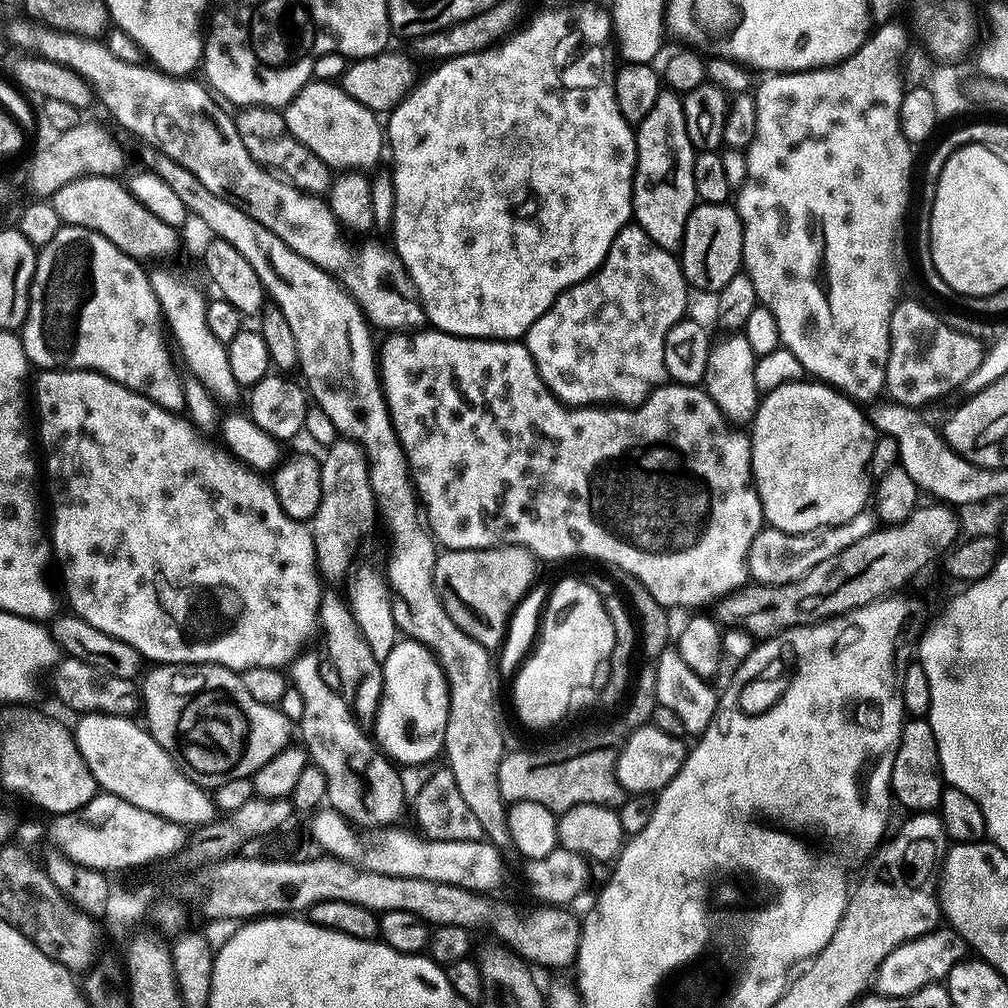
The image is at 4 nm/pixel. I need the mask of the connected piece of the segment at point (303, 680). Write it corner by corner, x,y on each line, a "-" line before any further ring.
305,650
290,665
290,684
302,694
302,718
298,722
298,736
308,751
311,763
326,774
327,803
332,812
342,814
357,829
387,829
395,825
404,812
406,797
402,790
400,768
380,751
375,739
360,729
352,717
345,697
326,686
320,669
321,657

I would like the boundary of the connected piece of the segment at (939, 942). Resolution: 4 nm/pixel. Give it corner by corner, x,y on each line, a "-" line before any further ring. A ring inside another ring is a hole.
937,926
932,932
922,934
886,954
882,966
876,972
874,988
882,996
905,996
922,990
928,984
943,981
950,970
969,955
968,944
947,926

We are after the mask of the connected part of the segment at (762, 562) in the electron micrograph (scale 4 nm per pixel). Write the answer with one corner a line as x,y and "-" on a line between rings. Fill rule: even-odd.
865,510
854,514
850,522
842,522
834,526
826,526
818,530
805,532
783,532
771,526
761,528
758,535
750,542
748,550
748,574
758,584
785,584
802,578
818,562
826,562
834,554
849,551
858,542
858,538
866,538
876,527
878,521
871,511

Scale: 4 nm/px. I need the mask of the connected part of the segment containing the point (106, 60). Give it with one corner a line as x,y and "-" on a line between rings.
103,43
102,47
96,48
96,60
80,60
80,70
78,74
88,80
88,83
92,85
92,89
95,95
104,103
104,108
125,128
128,132
133,132
136,136
144,136
144,140
157,152
164,152
174,162
180,163
182,167
185,167
190,173
194,174
194,177
198,178
198,181
202,182
203,186
206,186
208,190
212,190
214,194
219,198
226,199
236,207
240,207
250,218
254,218
255,222
260,222
262,226
266,226
267,230
273,231
278,238
286,242
290,250
296,251
302,256
302,258
308,259
315,266
320,267
326,271
356,300
357,306
364,312
364,316
373,329
388,328
384,330
416,330
425,323
424,307
420,305
420,299
418,298
418,290
414,286
414,282
410,278
410,274
406,270
406,266
396,257
395,251
387,243
375,244
374,241
368,240
361,248
352,248
352,244
348,240
344,240
345,233
342,231
342,225
339,220
336,219
336,215
333,214
331,206
329,206
327,199
323,195
314,192
304,192
303,189
291,184
288,180
285,180
283,176
267,169
263,164
259,164
254,158
250,156
250,150
246,150
246,146
242,142
242,138
238,138
238,130
236,129
235,119
231,115
227,116
226,113
220,109
221,101
217,99
215,95
199,79
196,78
181,78
178,76
167,76
164,72
161,72
159,68
155,66
149,66
144,68
143,63
131,64
125,60
119,60
114,58
114,54
110,54
107,43

